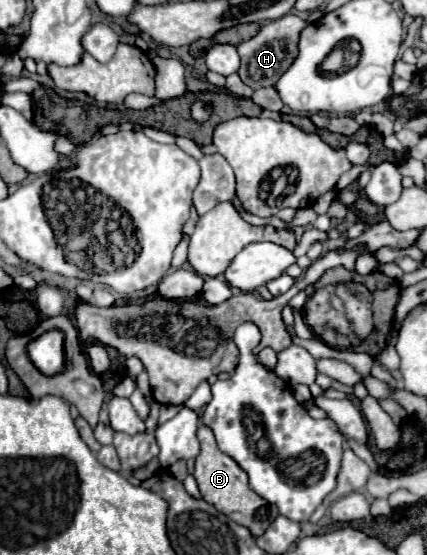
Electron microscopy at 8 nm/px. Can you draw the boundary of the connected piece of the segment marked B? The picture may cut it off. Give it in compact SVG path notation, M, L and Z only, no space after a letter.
M201 424L199 430L197 430L197 438L201 442L201 452L195 458L195 472L193 472L193 476L195 476L197 484L199 484L199 492L201 492L203 500L213 504L219 512L227 514L227 518L231 518L233 522L239 522L241 526L247 526L251 530L251 534L257 538L279 516L277 508L273 504L269 504L267 500L263 500L259 494L255 494L249 488L247 474L237 466L235 460L231 460L227 454L223 454L217 448L215 436L213 436L209 426Z

